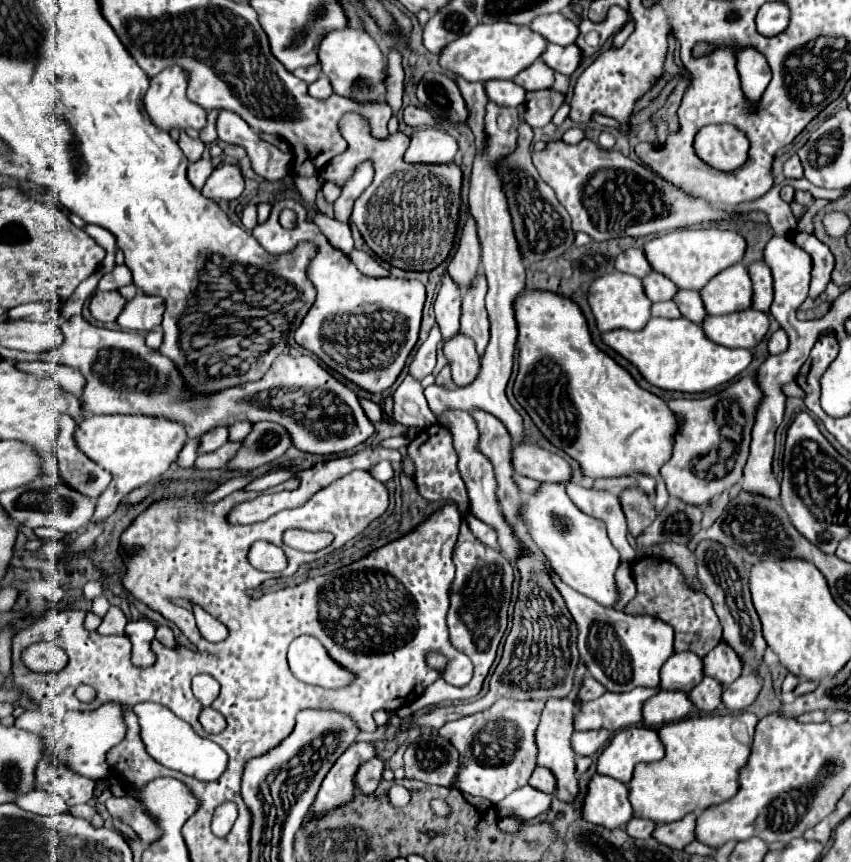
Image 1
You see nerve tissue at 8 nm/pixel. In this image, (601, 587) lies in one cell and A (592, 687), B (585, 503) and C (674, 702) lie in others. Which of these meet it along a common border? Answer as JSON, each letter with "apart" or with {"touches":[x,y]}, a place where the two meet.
{"A":"apart","B":{"touches":[593,517]},"C":"apart"}

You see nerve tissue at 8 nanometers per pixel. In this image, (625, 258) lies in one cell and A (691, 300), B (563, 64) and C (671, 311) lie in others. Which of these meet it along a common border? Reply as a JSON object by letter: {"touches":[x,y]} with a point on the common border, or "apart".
{"A":"apart","B":"apart","C":"apart"}

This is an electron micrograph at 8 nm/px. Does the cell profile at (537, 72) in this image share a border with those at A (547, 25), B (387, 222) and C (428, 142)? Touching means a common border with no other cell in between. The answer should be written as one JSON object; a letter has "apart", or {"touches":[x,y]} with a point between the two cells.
{"A":"apart","B":"apart","C":"apart"}

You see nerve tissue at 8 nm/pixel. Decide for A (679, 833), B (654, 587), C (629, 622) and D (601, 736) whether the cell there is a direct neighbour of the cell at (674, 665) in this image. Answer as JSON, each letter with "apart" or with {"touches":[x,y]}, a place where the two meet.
{"A":"apart","B":{"touches":[691,651]},"C":{"touches":[662,665]},"D":"apart"}

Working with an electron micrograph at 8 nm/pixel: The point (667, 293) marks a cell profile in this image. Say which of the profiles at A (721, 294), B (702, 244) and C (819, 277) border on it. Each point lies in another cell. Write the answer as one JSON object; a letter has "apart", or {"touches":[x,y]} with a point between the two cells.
{"A":"apart","B":{"touches":[667,277]},"C":"apart"}

